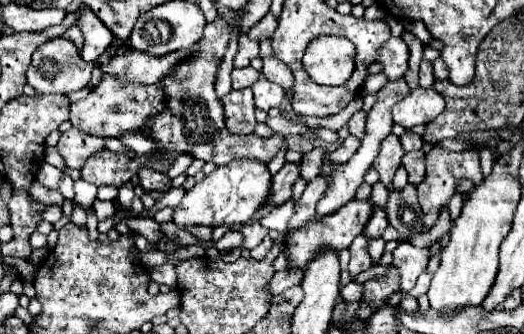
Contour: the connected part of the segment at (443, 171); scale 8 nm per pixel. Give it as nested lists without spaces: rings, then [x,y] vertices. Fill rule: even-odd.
[[[432,147],[426,153],[426,179],[422,185],[418,185],[418,199],[420,199],[420,207],[424,211],[424,221],[428,229],[436,223],[440,207],[450,201],[450,197],[456,193],[456,183],[464,177],[474,183],[480,183],[484,179],[482,169],[480,169],[480,157],[476,151],[456,153],[456,151],[448,151],[442,147]]]

